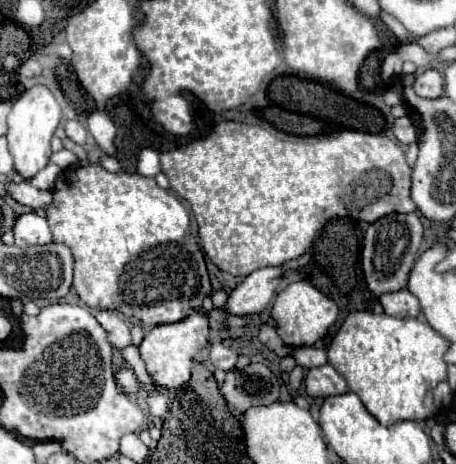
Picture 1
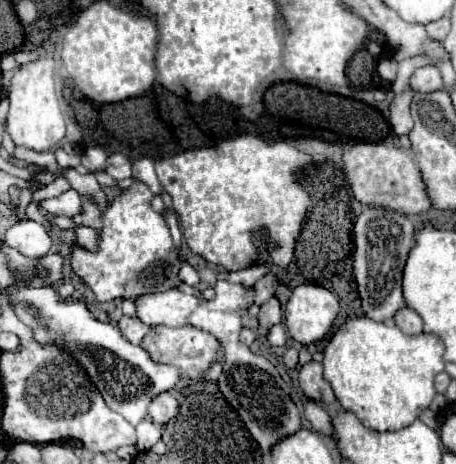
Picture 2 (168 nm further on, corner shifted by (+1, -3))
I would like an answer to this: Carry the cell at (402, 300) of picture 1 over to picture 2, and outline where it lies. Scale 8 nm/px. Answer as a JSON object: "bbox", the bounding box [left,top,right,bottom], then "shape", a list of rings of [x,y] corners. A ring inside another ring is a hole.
{"bbox":[394,308,422,336],"shape":[[[402,308],[402,310],[396,312],[394,320],[396,320],[396,326],[398,326],[404,334],[408,334],[408,336],[418,336],[418,334],[422,334],[422,318],[420,318],[414,310]]]}

